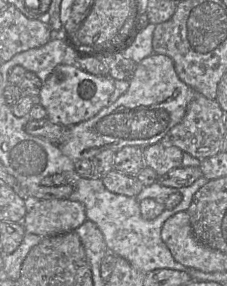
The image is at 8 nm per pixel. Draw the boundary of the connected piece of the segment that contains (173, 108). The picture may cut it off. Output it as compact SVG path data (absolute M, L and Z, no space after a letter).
M153 53L140 61L129 79L129 88L94 117L69 128L69 137L58 145L73 161L92 159L104 150L117 152L126 146L147 147L161 139L184 117L196 91L179 78L173 60Z

